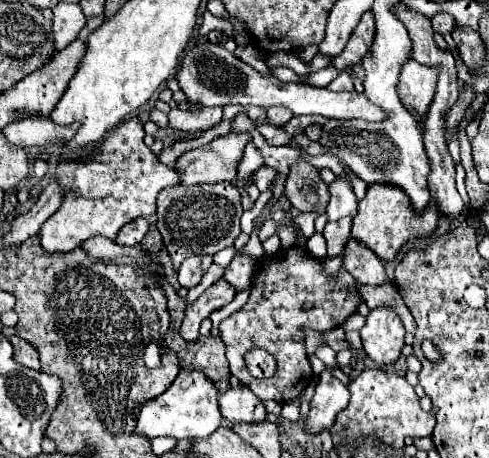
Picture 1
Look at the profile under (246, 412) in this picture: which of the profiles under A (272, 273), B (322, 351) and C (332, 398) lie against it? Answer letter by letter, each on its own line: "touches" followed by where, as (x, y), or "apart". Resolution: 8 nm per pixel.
A: touches (252, 391)
B: apart
C: apart

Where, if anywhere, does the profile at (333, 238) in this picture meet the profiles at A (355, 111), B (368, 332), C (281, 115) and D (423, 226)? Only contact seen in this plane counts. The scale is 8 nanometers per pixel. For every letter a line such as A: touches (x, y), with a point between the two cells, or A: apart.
A: apart
B: apart
C: apart
D: touches (351, 227)

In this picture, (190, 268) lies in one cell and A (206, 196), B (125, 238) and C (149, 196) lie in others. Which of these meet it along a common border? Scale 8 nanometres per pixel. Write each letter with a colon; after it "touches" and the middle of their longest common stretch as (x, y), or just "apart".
A: touches (194, 255)
B: apart
C: apart

